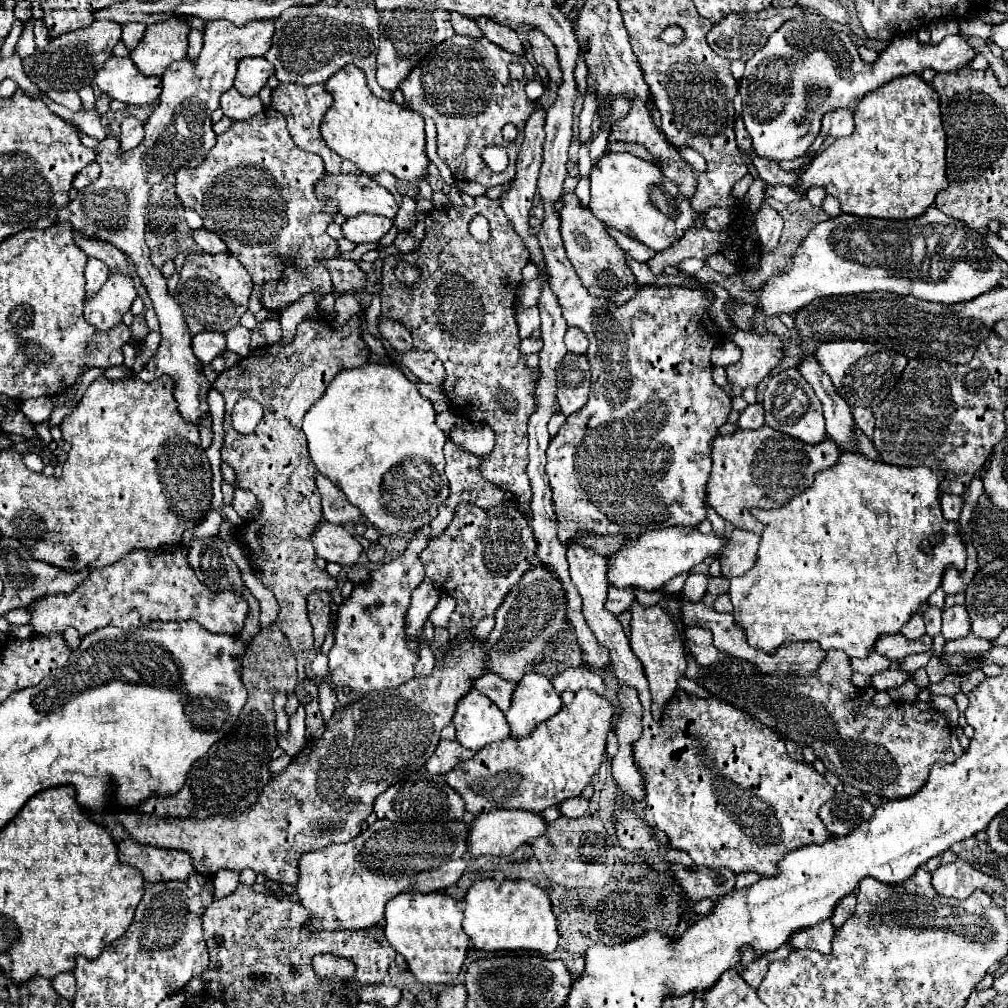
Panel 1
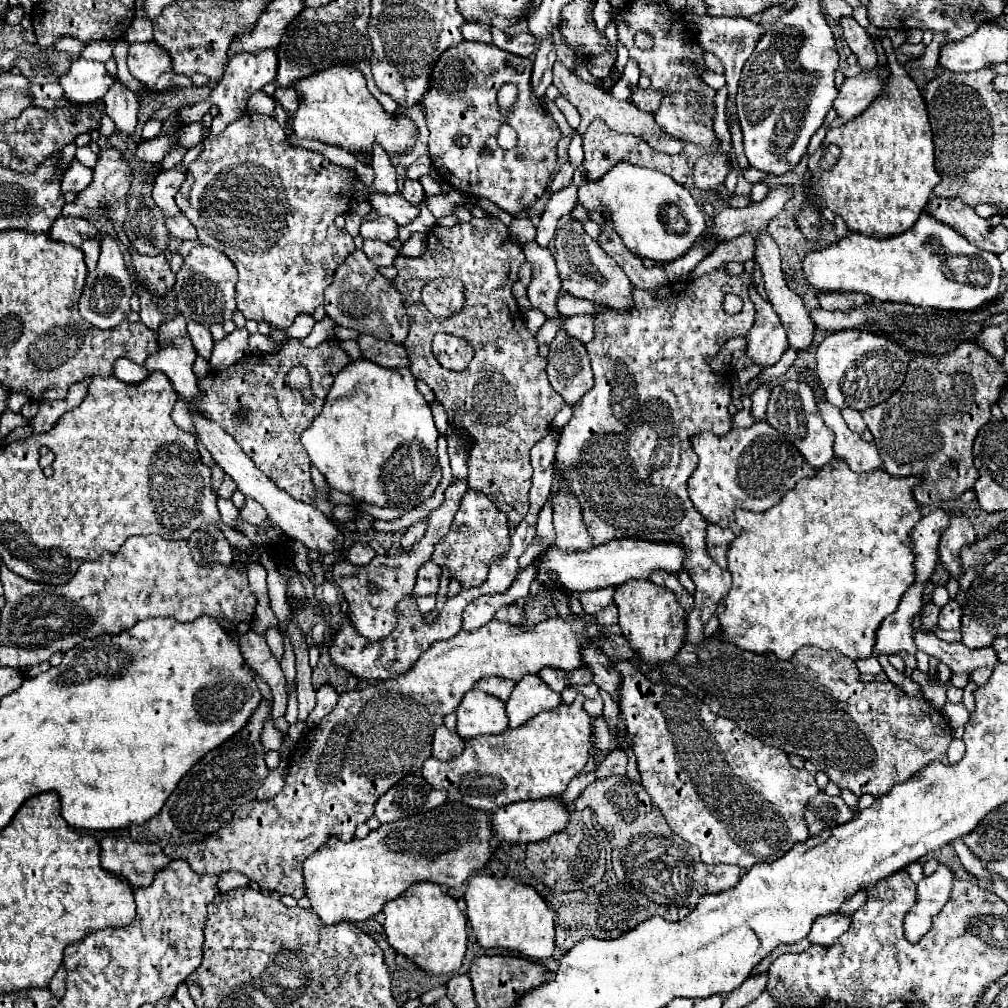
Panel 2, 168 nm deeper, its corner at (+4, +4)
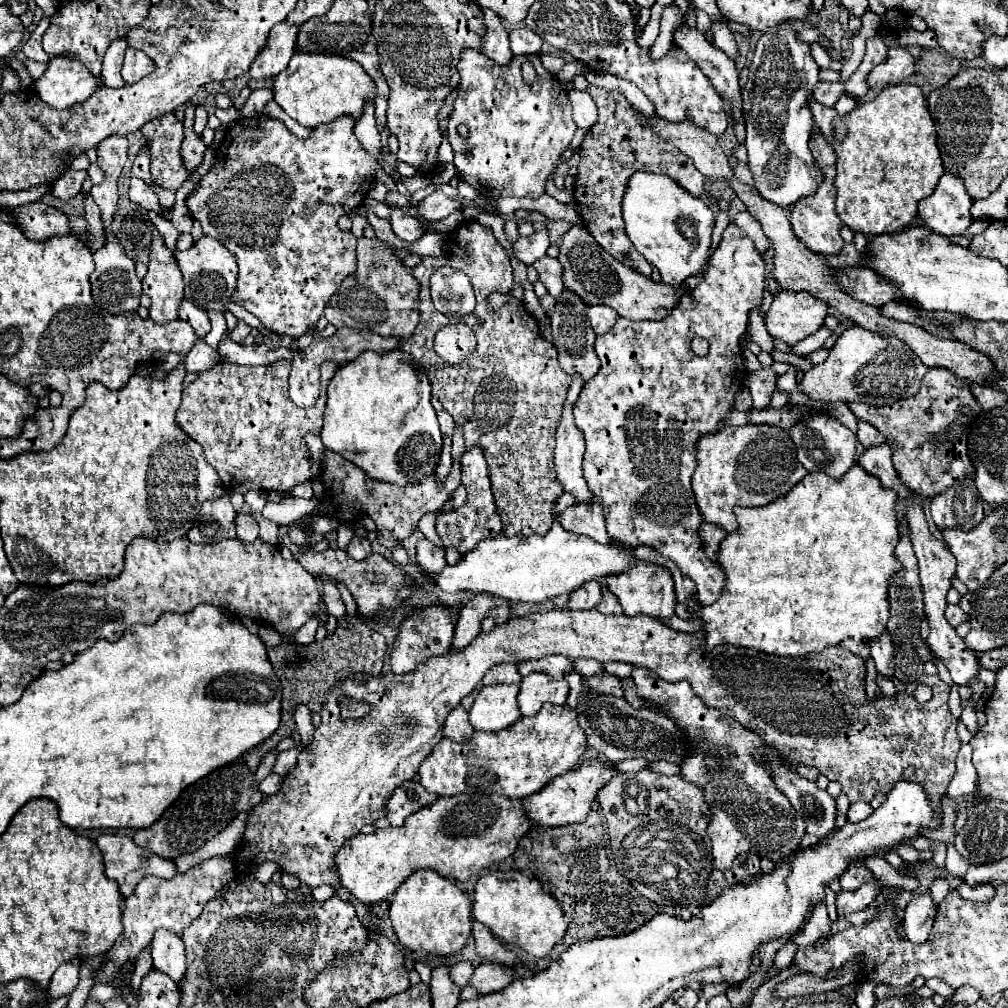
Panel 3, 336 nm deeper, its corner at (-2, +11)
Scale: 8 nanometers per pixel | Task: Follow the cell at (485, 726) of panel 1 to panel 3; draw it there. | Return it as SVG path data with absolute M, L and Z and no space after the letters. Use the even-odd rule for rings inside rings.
M518 684L482 686L470 708L470 724L474 730L498 732L512 726L522 714L518 710Z

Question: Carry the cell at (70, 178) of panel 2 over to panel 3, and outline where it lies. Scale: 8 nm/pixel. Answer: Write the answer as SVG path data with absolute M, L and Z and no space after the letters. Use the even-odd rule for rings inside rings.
M68 170L62 178L58 178L52 186L52 196L68 202L72 200L74 196L80 194L82 190L82 182L86 180L86 172L76 172L76 170Z

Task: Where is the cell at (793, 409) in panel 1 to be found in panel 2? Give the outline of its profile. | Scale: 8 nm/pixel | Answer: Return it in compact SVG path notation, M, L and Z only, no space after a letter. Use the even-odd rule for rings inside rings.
M782 381L782 383L776 383L772 387L772 395L770 395L770 401L768 401L766 421L776 431L780 431L790 443L794 443L798 447L798 451L806 457L808 465L820 469L830 459L834 459L834 451L832 451L834 435L824 425L824 421L822 421L822 417L818 413L818 407L816 407L814 393L812 393L812 389L808 385L802 385L798 381Z

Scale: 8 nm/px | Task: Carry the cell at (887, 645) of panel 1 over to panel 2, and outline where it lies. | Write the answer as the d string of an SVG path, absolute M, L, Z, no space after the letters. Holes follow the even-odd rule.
M914 633L914 643L920 651L938 657L946 663L952 673L966 673L970 675L978 667L996 667L996 651L992 647L986 649L966 649L962 641L942 641L934 633Z

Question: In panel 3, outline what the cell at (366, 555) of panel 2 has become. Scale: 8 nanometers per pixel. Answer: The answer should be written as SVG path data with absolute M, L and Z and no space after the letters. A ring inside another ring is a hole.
M352 538L350 540L350 544L346 546L346 552L354 558L354 560L364 560L366 556L370 556L370 552L372 552L372 548L370 548L370 542L368 542L368 538Z

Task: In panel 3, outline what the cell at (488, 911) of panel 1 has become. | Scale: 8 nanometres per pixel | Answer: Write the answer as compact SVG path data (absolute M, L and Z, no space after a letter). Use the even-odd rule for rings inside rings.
M518 870L480 876L474 888L474 918L486 924L494 936L516 944L532 956L544 958L566 934L566 920L558 902L544 892L540 880L528 878Z

